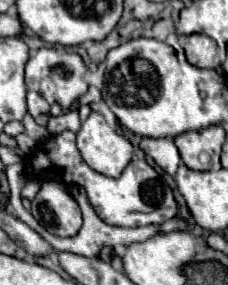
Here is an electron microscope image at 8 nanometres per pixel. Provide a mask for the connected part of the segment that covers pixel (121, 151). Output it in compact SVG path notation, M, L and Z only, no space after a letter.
M92 112L82 122L76 142L84 162L110 178L118 178L134 154L134 146L110 128L98 112Z

